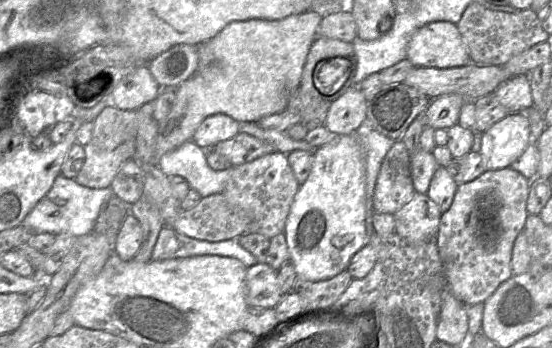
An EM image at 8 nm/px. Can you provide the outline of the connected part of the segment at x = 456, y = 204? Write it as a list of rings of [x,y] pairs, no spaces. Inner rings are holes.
[[[511,167],[487,170],[476,179],[458,185],[449,210],[442,213],[436,242],[444,267],[447,290],[465,306],[485,303],[496,289],[513,275],[513,245],[523,231],[528,216],[529,185],[530,180]]]

